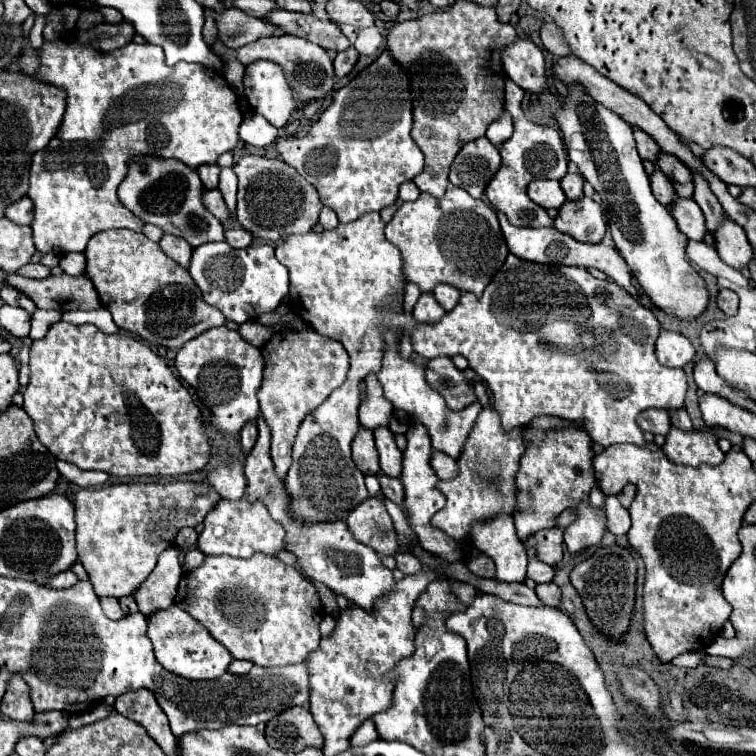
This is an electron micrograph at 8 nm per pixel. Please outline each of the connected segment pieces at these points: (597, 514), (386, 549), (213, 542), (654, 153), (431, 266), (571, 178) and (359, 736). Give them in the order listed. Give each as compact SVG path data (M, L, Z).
M588 501L576 505L578 519L566 527L564 543L570 553L578 553L590 545L598 545L606 531L606 515L602 509L592 509Z
M370 497L352 509L348 515L348 527L360 543L372 547L378 555L394 557L398 553L396 529L378 497Z
M220 499L216 509L212 509L204 519L204 531L198 537L198 549L204 555L232 555L232 557L252 557L256 551L266 555L276 555L276 551L284 549L284 529L278 525L268 509L262 503L226 501Z
M634 129L634 139L636 139L636 145L638 145L638 153L642 159L648 159L656 165L656 159L658 159L658 153L660 153L660 147L656 145L656 141L646 135L644 131L640 129Z
M448 187L442 199L420 193L416 201L402 203L386 225L386 239L402 251L406 281L416 283L422 293L446 283L482 297L484 287L510 253L496 211L486 201L470 197L460 187Z
M568 173L560 179L560 185L562 185L568 199L580 199L582 197L582 183L584 183L584 179L580 173L576 173L576 175Z
M366 721L366 723L362 723L362 727L352 735L352 739L350 739L350 743L354 745L354 747L360 747L360 745L366 745L366 743L370 743L370 741L376 741L378 739L378 733L376 733L376 727L370 723L370 721Z

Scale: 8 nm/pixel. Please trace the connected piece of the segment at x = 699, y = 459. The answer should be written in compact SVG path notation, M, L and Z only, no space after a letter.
M672 427L670 433L666 435L666 443L664 443L664 453L668 455L670 461L674 463L682 463L682 465L690 465L690 467L700 467L702 463L706 465L720 465L724 461L724 453L718 447L718 437L712 431L688 431L684 433L682 429Z

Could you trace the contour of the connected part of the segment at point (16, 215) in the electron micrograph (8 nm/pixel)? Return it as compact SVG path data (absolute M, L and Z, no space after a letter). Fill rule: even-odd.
M22 197L14 205L6 209L6 217L18 225L30 225L32 223L32 201L28 197Z

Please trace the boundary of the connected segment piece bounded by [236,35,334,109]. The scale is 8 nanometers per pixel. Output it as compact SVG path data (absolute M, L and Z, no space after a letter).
M282 35L282 37L258 39L236 51L236 61L240 61L242 65L250 65L258 59L268 59L268 61L274 61L284 67L288 83L302 97L302 103L298 105L298 109L302 109L310 99L322 99L324 95L328 95L332 91L332 85L334 85L332 59L328 57L326 49L322 49L320 45L314 45L314 43L294 37L294 35Z

